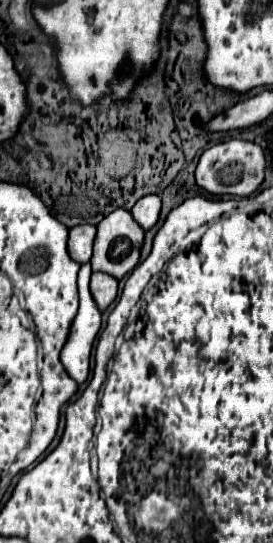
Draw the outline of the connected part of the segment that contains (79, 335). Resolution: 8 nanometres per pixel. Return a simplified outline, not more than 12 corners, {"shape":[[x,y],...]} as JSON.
{"shape":[[91,265],[79,271],[79,313],[61,351],[77,383],[89,377],[101,311],[91,297]]}

